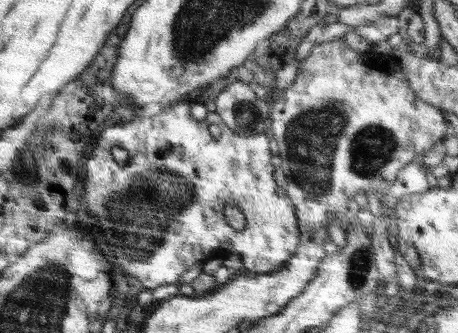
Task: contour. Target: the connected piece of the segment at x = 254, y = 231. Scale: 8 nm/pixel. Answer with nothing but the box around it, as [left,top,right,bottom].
[84,99,299,288]

